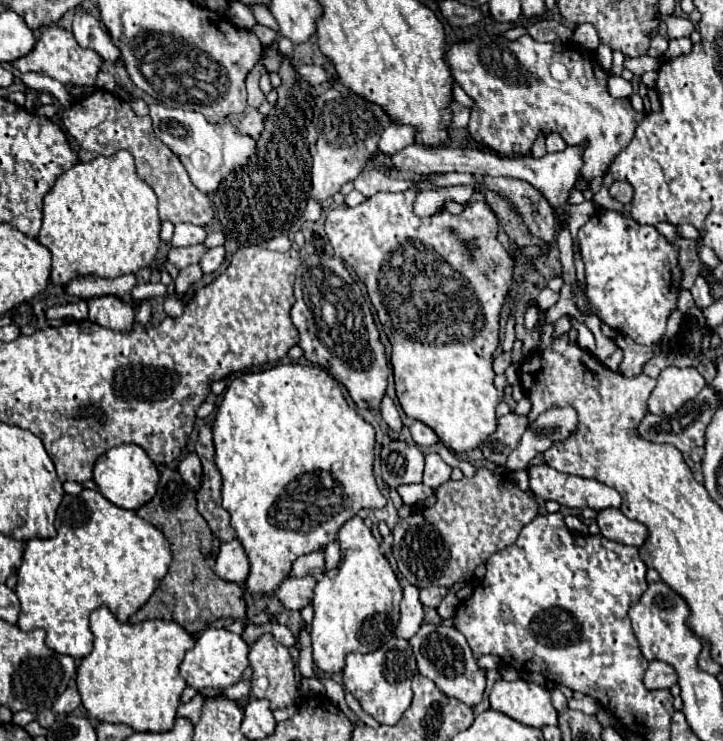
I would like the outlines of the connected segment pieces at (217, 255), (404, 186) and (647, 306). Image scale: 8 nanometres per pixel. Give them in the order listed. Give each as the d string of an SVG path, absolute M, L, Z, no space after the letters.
M213 247L213 249L205 251L205 255L203 255L201 261L199 261L203 273L213 273L213 271L217 271L219 265L223 263L223 255L225 255L223 247Z
M375 167L363 169L361 175L355 179L355 189L361 191L365 197L375 195L377 191L407 191L407 189L413 189L413 185L417 185L417 179L415 181L393 179Z
M599 211L579 229L579 247L585 263L585 287L589 303L597 317L619 333L631 337L639 345L653 345L665 333L665 323L675 311L677 295L681 291L681 273L677 267L677 247L667 243L663 235L651 225L639 225L621 213Z

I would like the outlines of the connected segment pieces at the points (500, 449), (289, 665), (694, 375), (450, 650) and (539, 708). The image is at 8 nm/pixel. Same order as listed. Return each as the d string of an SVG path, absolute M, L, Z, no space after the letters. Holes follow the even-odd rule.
M507 413L503 417L499 417L499 425L497 431L491 433L485 443L481 445L483 455L493 461L495 465L505 465L509 453L517 447L525 427L527 427L527 417L525 415L517 415L517 413Z
M263 633L249 649L249 663L253 669L253 679L251 679L251 693L257 699L267 699L271 703L271 711L275 709L285 709L295 703L297 695L297 683L295 683L295 665L291 659L291 653L287 647L277 643L271 633ZM263 677L265 677L265 689L263 689Z
M667 367L657 377L657 387L653 389L647 403L649 411L653 415L671 415L689 399L695 399L705 385L705 379L693 367Z
M425 623L417 631L417 635L413 635L409 639L409 643L413 647L421 675L431 679L445 695L455 697L455 699L467 703L469 707L475 707L477 703L481 703L483 691L485 691L485 671L477 665L461 631L457 631L453 627L445 627L445 625Z
M497 681L489 693L491 709L509 715L511 719L529 725L557 725L557 709L545 687L529 681Z

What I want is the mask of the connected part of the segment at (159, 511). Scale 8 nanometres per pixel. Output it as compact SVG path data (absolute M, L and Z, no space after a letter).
M171 467L163 469L157 495L149 503L145 503L137 511L137 515L153 523L169 539L172 562L167 575L155 589L155 593L157 591L175 591L175 593L161 593L161 597L157 599L154 594L153 599L149 599L137 613L129 617L129 623L141 623L145 619L171 619L183 625L191 635L197 635L203 629L207 629L205 623L211 623L217 619L243 619L245 617L247 605L243 599L241 585L223 581L213 571L213 563L217 559L221 541L211 533L207 521L199 515L195 493L181 479L179 471Z

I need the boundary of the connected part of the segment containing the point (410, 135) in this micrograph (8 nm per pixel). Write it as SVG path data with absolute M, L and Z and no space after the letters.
M393 123L393 125L389 125L383 131L381 141L379 141L379 149L383 153L387 153L387 155L393 155L393 153L405 149L407 145L413 145L415 143L415 135L417 135L415 127Z

